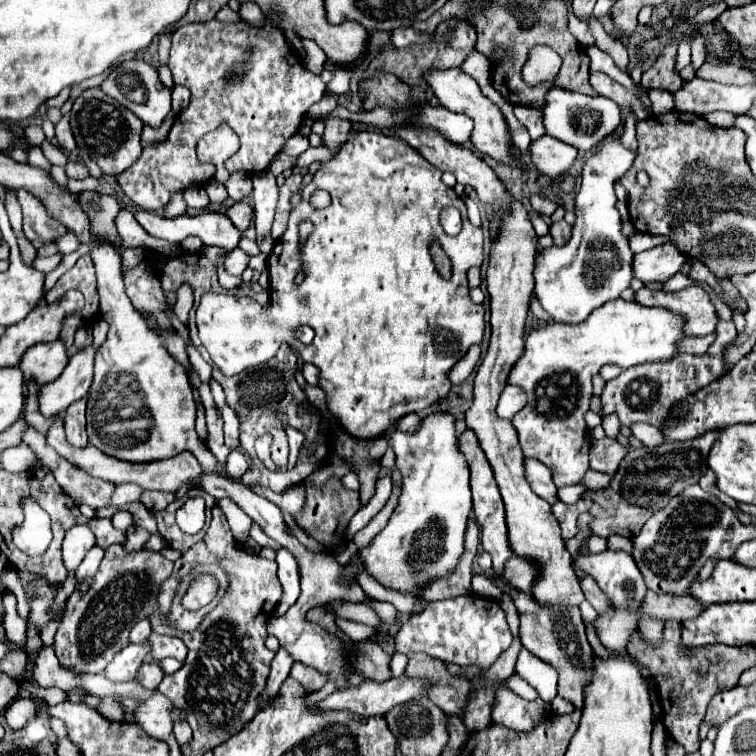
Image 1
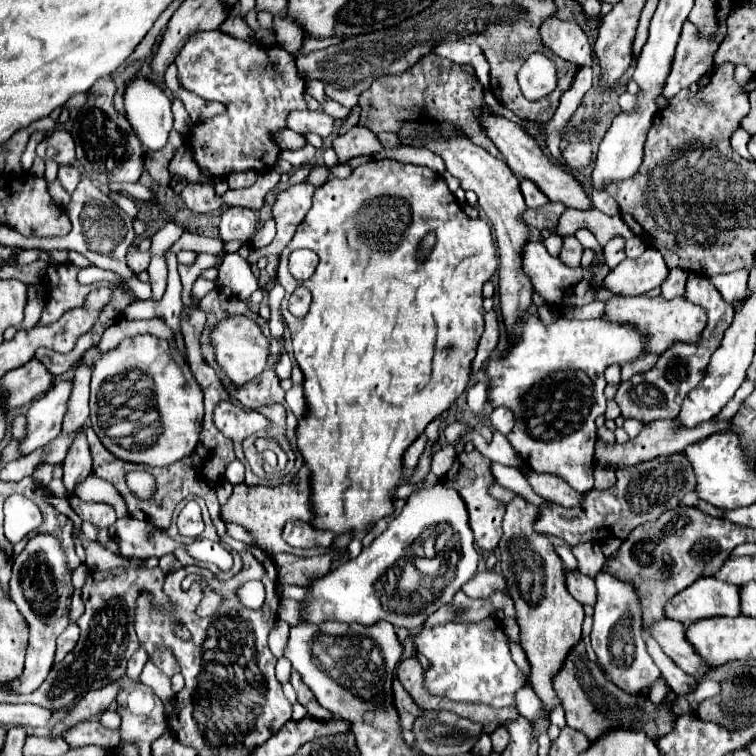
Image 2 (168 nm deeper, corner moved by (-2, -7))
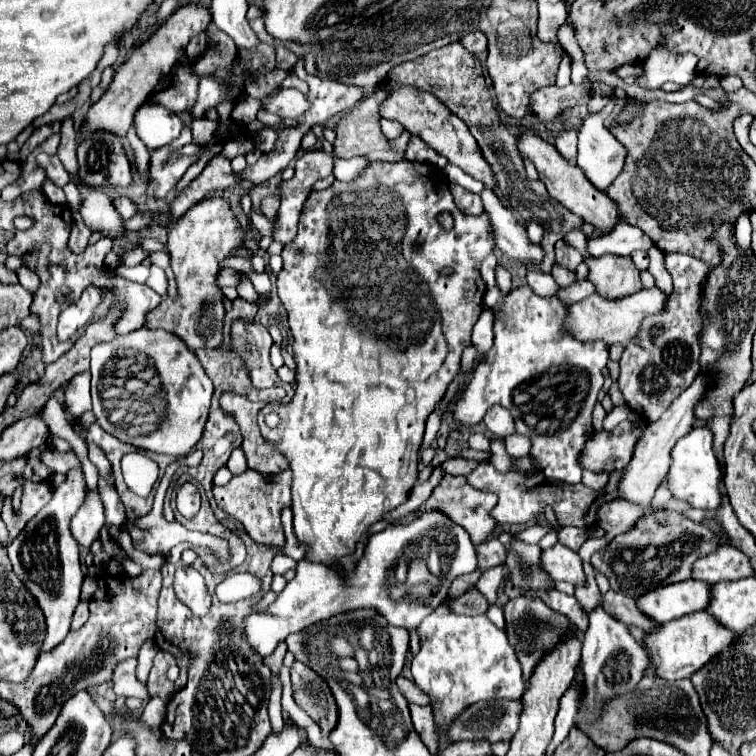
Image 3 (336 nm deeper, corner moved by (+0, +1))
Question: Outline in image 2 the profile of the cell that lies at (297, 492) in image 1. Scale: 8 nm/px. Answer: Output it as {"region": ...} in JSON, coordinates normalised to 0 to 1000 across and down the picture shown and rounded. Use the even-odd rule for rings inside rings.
{"region":[[[184,442],[165,447],[155,460],[134,468],[134,474],[123,481],[118,534],[120,566],[126,569],[134,587],[157,608],[189,616],[224,616],[245,603],[253,603],[263,585],[269,558],[269,519],[231,458],[208,444]]]}

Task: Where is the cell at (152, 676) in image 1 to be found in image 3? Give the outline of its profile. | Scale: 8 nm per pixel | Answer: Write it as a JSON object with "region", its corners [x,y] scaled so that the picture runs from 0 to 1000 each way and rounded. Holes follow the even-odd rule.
{"region":[[[197,844],[197,847],[187,854],[187,860],[184,860],[181,868],[181,897],[184,897],[187,902],[194,902],[194,892],[197,892],[202,881],[202,873],[209,860],[210,857],[205,854],[205,847],[202,847],[202,844]]]}

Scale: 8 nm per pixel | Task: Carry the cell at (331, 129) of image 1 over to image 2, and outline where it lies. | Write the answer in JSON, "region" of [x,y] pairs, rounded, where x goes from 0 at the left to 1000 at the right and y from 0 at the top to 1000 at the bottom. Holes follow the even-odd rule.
{"region":[[[398,146],[398,148],[385,148],[382,151],[382,169],[385,169],[385,161],[396,161],[393,167],[393,175],[396,177],[409,177],[409,175],[417,175],[422,177],[425,183],[433,183],[440,169],[443,169],[443,159],[427,148],[411,148],[411,146]]]}

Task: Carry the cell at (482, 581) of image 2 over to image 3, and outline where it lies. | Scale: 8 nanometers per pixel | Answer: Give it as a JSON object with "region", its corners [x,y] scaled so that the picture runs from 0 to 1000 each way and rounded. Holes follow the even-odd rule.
{"region":[[[631,754],[631,757],[626,757],[626,759],[612,759],[612,762],[604,762],[604,765],[599,767],[597,778],[594,778],[594,788],[597,788],[597,791],[602,791],[602,788],[615,786],[623,775],[628,775],[628,772],[631,772],[634,762],[636,762],[636,757],[634,757],[634,754]]]}

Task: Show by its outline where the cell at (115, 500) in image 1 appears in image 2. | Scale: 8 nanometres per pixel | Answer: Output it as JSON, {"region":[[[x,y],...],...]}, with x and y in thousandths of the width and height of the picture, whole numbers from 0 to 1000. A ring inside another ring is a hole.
{"region":[[[94,661],[99,677],[104,680],[104,685],[123,690],[131,698],[144,698],[152,688],[152,672],[147,667],[126,667],[126,664],[107,664],[107,661]]]}

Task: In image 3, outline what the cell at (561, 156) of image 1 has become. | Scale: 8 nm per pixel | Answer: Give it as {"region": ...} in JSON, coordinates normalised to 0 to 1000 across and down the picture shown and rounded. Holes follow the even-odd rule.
{"region":[[[803,139],[792,148],[792,151],[779,151],[771,164],[766,167],[766,206],[763,206],[763,217],[774,225],[776,235],[792,249],[792,251],[800,251],[824,225],[824,217],[827,217],[827,206],[829,206],[829,198],[827,193],[808,177],[808,172],[803,172],[799,165],[799,156],[804,155],[808,148],[800,146]]]}

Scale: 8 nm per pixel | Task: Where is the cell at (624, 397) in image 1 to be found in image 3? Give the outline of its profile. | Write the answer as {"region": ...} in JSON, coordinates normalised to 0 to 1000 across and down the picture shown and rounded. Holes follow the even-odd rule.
{"region":[[[888,333],[880,336],[880,354],[890,368],[890,389],[885,392],[880,407],[866,415],[856,418],[845,434],[845,442],[835,455],[829,455],[821,471],[821,497],[819,513],[827,524],[829,537],[851,550],[856,558],[866,558],[874,548],[888,537],[888,532],[914,511],[919,497],[925,495],[925,434],[930,431],[925,415],[925,392],[930,370],[938,360],[938,352],[917,339]],[[864,429],[874,429],[880,439],[869,447],[858,444]]]}

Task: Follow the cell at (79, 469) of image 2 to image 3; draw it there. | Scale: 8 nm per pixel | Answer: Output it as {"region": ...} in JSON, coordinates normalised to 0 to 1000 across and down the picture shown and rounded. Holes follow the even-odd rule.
{"region":[[[94,622],[89,627],[89,638],[73,646],[67,664],[36,690],[33,701],[12,722],[12,738],[20,751],[20,759],[52,794],[52,802],[62,815],[62,847],[57,852],[57,860],[73,857],[73,852],[78,852],[91,839],[94,817],[104,799],[110,757],[104,741],[104,722],[94,709],[91,690],[102,677],[102,672],[110,667],[110,661],[112,661],[112,627],[110,622]]]}

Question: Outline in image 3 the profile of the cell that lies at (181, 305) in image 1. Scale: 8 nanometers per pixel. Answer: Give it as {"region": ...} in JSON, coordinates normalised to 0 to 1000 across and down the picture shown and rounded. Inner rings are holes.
{"region":[[[295,354],[295,360],[290,362],[290,376],[292,378],[308,378],[308,381],[313,381],[316,373],[319,373],[319,365],[308,354]]]}

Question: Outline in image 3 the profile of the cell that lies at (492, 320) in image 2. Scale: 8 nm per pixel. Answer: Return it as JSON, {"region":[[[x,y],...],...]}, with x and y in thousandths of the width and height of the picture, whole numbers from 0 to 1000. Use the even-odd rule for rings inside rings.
{"region":[[[657,349],[657,354],[655,354],[655,370],[657,370],[657,378],[663,381],[665,389],[676,384],[676,362],[673,362],[673,357],[668,357],[668,354],[660,352],[660,349]]]}

